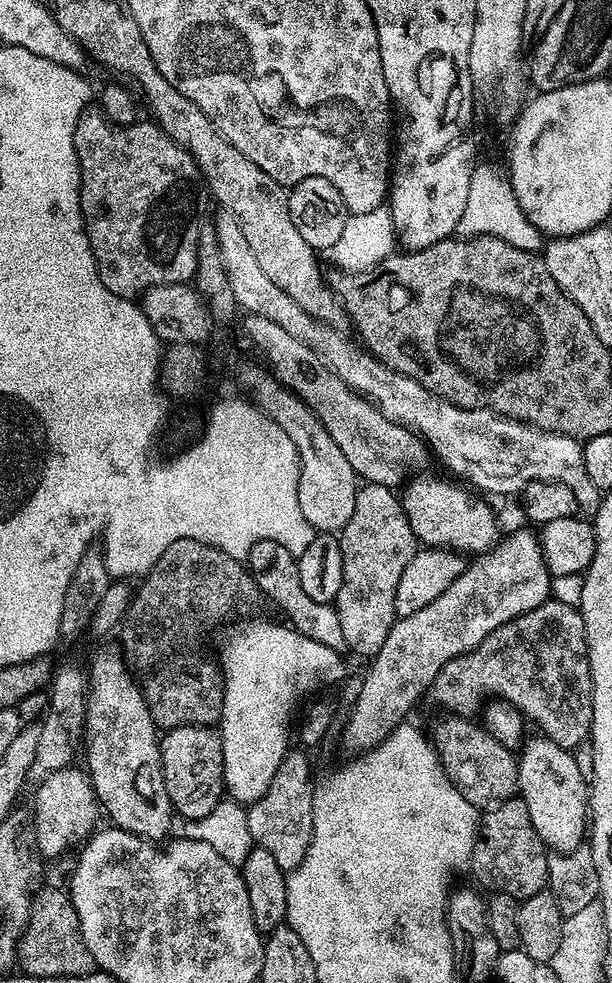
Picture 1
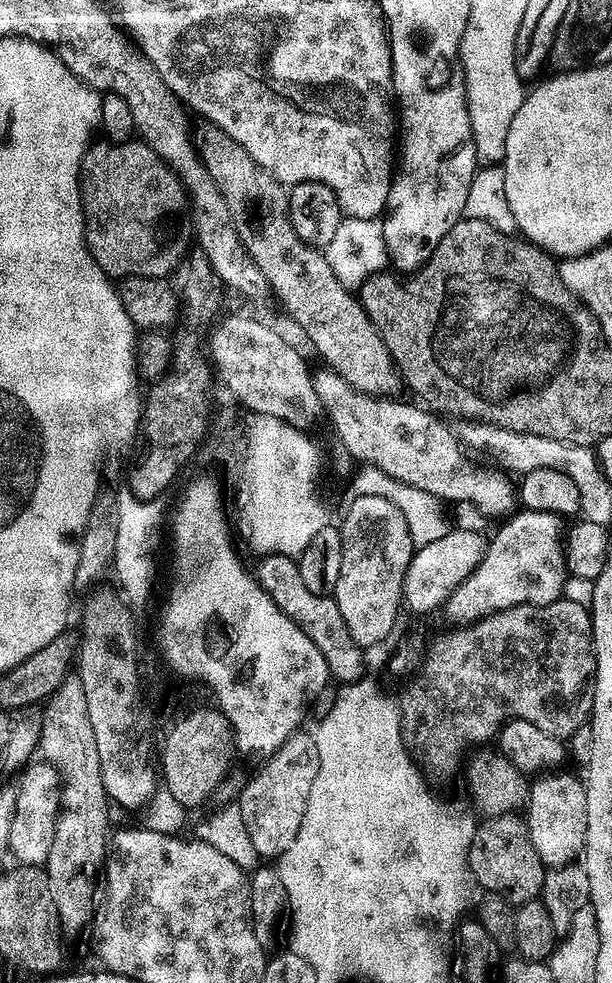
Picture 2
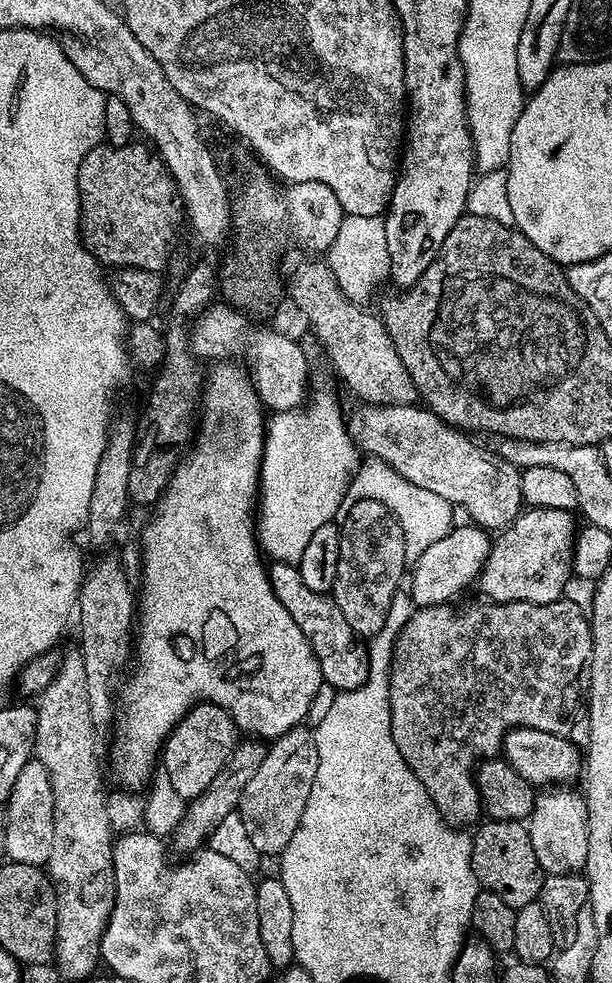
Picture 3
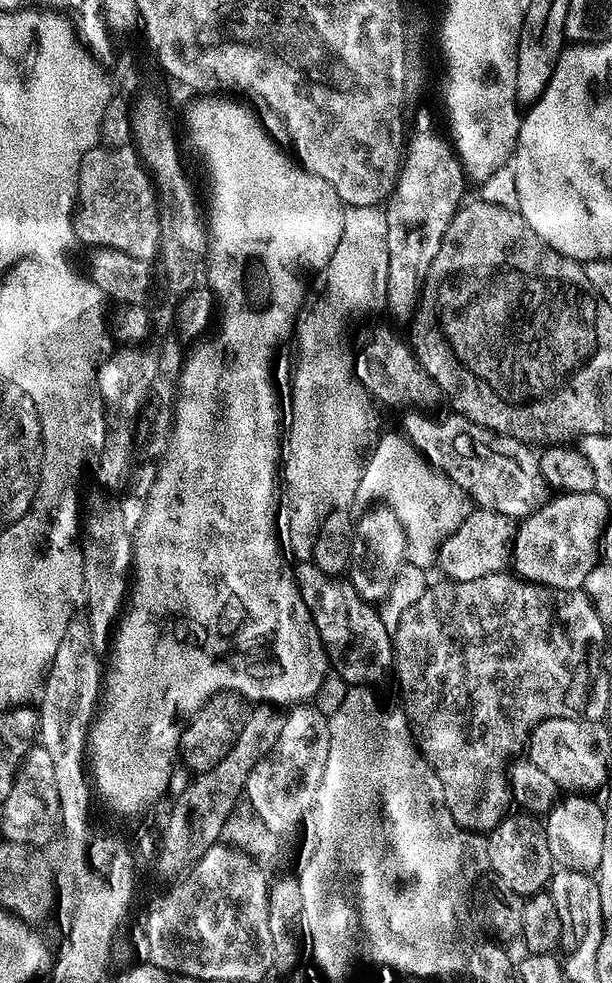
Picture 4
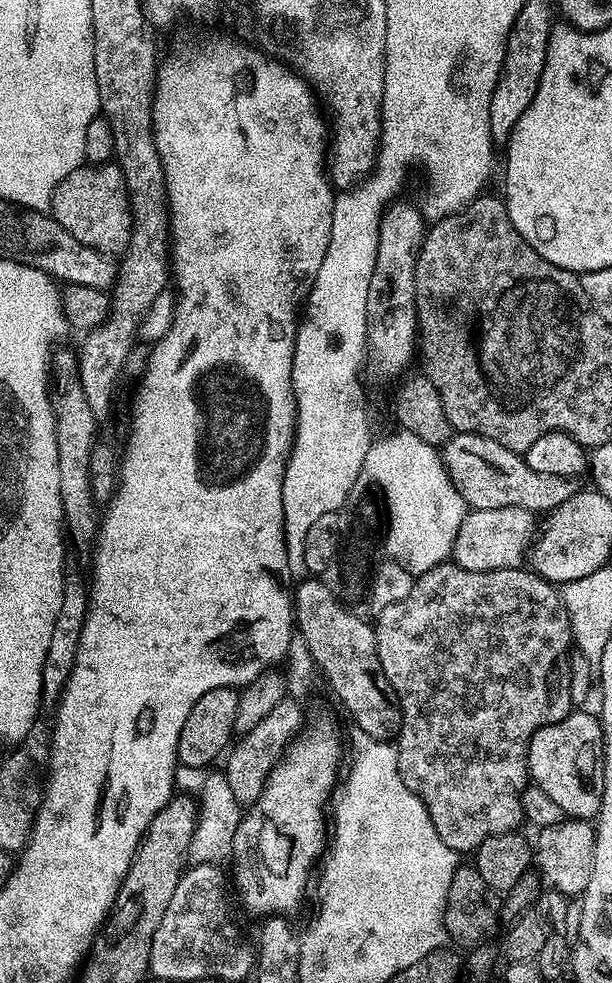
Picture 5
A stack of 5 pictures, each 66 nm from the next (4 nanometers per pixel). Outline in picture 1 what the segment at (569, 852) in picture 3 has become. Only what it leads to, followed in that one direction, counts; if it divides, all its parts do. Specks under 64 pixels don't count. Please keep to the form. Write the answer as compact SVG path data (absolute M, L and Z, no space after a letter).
M529 735L518 752L518 796L526 802L526 810L530 810L530 822L534 822L534 830L538 830L538 838L542 838L544 847L553 853L572 852L586 840L586 829L590 824L590 784L585 769L584 772L580 769L579 762L572 757L575 755L569 749L555 744L549 736L535 735Z

